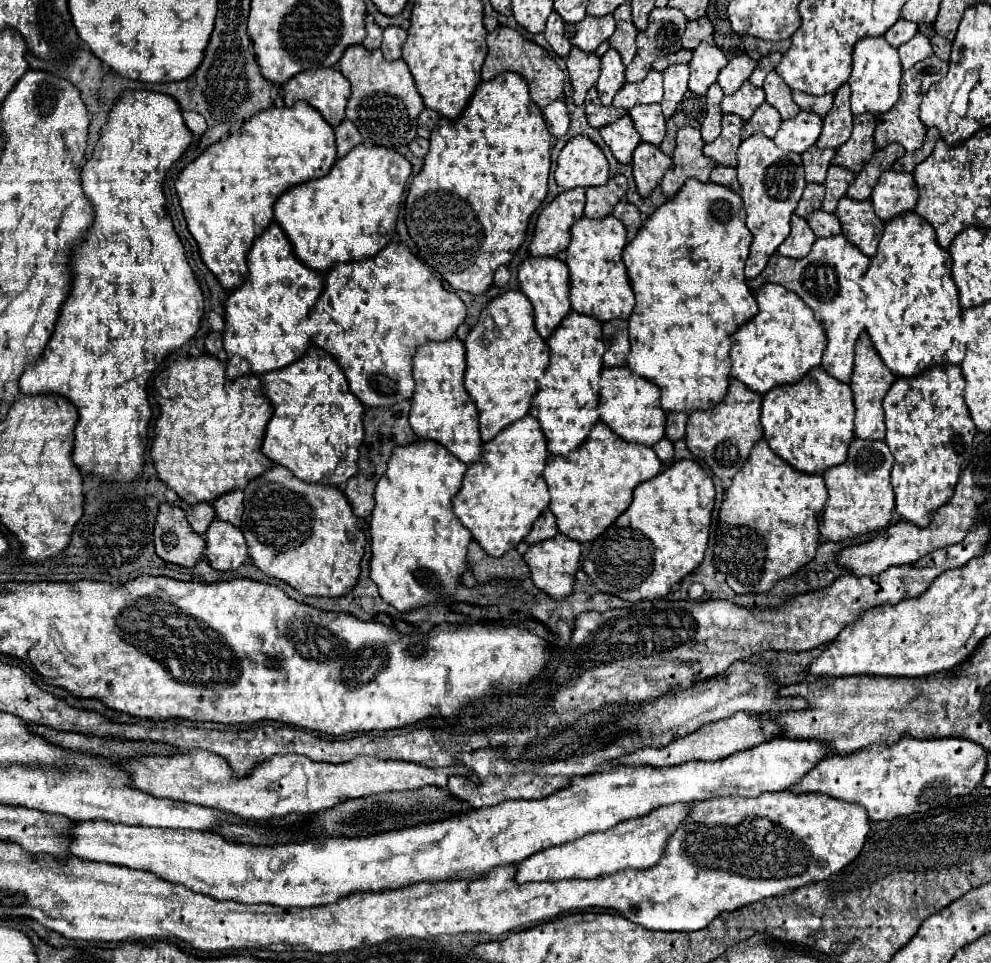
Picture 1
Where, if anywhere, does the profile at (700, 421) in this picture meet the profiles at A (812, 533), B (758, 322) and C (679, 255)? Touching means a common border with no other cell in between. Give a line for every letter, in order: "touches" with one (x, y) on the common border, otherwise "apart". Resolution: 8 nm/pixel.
A: touches (746, 461)
B: touches (747, 386)
C: touches (715, 404)

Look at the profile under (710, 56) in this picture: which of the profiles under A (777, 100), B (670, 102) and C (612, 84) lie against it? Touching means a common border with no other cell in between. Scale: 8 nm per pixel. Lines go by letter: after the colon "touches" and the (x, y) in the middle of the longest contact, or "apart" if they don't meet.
A: apart
B: touches (688, 77)
C: apart

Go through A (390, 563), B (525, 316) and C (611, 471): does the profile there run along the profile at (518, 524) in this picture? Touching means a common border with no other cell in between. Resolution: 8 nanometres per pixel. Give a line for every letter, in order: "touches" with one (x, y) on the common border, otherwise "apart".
A: touches (453, 508)
B: touches (506, 427)
C: touches (547, 487)

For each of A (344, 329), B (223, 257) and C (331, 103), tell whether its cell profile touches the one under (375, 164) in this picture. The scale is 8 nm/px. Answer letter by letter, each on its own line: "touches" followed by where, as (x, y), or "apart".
A: touches (361, 258)
B: touches (297, 185)
C: apart

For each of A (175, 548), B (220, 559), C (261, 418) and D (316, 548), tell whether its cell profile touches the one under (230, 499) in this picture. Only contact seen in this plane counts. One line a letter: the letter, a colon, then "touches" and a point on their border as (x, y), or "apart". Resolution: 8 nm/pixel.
A: apart
B: touches (226, 522)
C: touches (226, 493)
D: touches (243, 508)

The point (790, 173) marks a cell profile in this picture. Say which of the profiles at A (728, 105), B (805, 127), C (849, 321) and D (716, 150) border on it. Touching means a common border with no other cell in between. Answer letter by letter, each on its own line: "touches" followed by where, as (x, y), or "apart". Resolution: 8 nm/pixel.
A: apart
B: touches (785, 149)
C: touches (764, 267)
D: touches (736, 153)

